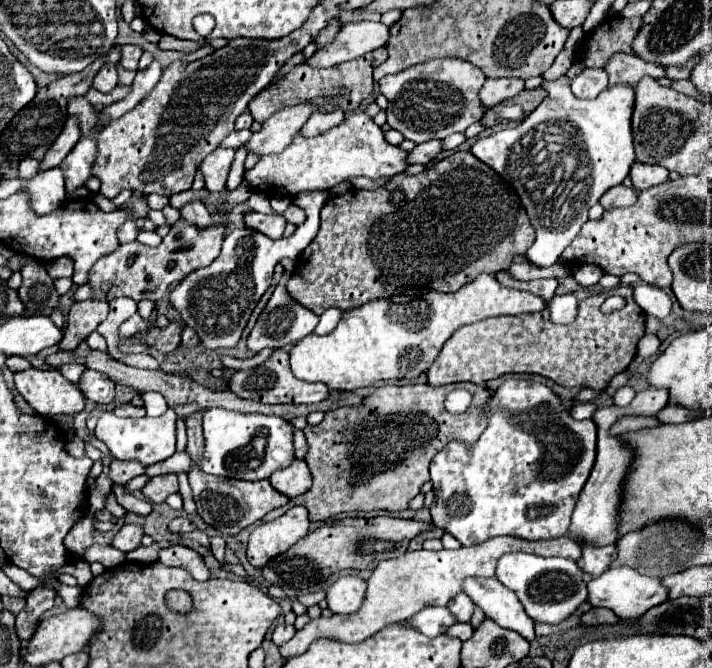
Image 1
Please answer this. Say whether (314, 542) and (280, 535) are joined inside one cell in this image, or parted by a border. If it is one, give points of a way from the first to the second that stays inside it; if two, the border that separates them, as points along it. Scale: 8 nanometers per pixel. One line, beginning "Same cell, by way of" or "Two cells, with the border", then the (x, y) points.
Two cells, with the border (261, 570), (276, 556), (284, 554), (284, 552), (289, 550), (289, 547), (294, 546), (302, 538), (305, 538), (309, 532)

